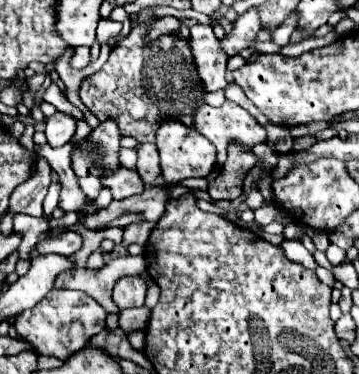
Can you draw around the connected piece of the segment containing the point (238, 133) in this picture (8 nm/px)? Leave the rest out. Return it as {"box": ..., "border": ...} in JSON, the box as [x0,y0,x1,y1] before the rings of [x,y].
{"box":[193,100,267,165],"border":[[[225,100],[219,108],[205,104],[199,106],[193,116],[193,126],[215,146],[216,161],[220,165],[226,161],[227,146],[231,142],[239,142],[239,146],[247,148],[267,142],[265,126],[261,126],[247,110],[229,100]]]}

